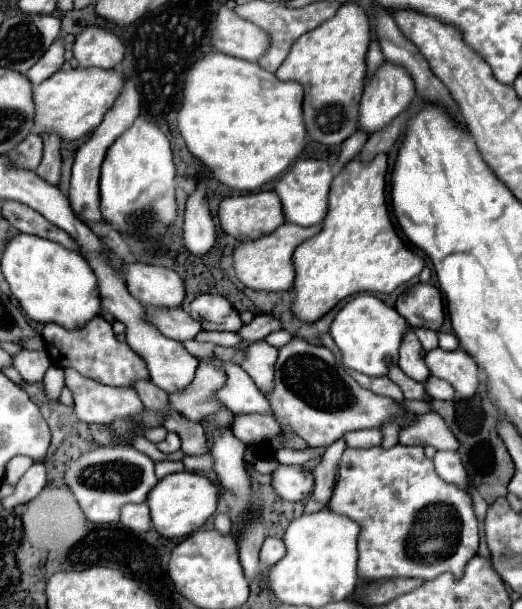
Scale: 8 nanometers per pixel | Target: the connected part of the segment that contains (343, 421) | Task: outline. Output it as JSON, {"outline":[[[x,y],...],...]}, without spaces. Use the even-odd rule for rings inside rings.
{"outline":[[[293,338],[289,344],[279,348],[279,360],[275,364],[275,388],[269,402],[277,420],[281,424],[289,424],[297,434],[283,435],[283,441],[293,450],[303,450],[307,444],[329,446],[351,430],[379,428],[389,422],[405,428],[407,424],[415,422],[415,416],[395,400],[373,394],[371,390],[359,386],[337,362],[329,348],[309,344],[303,338]]]}

